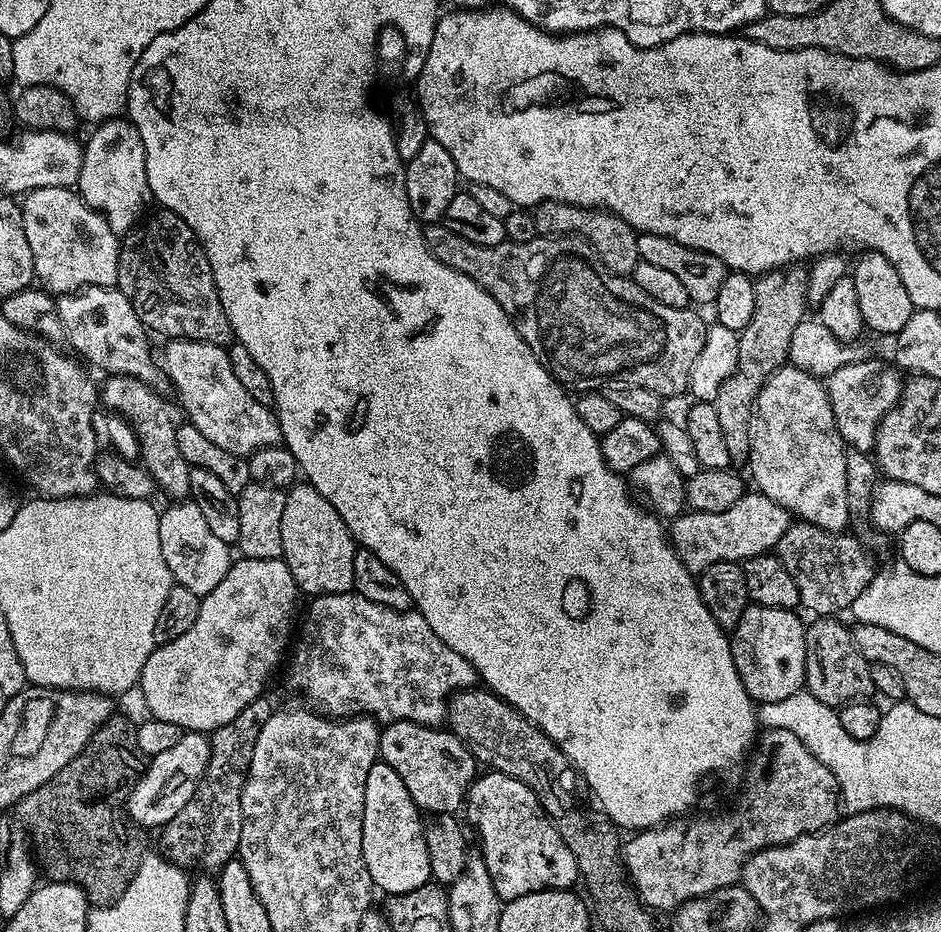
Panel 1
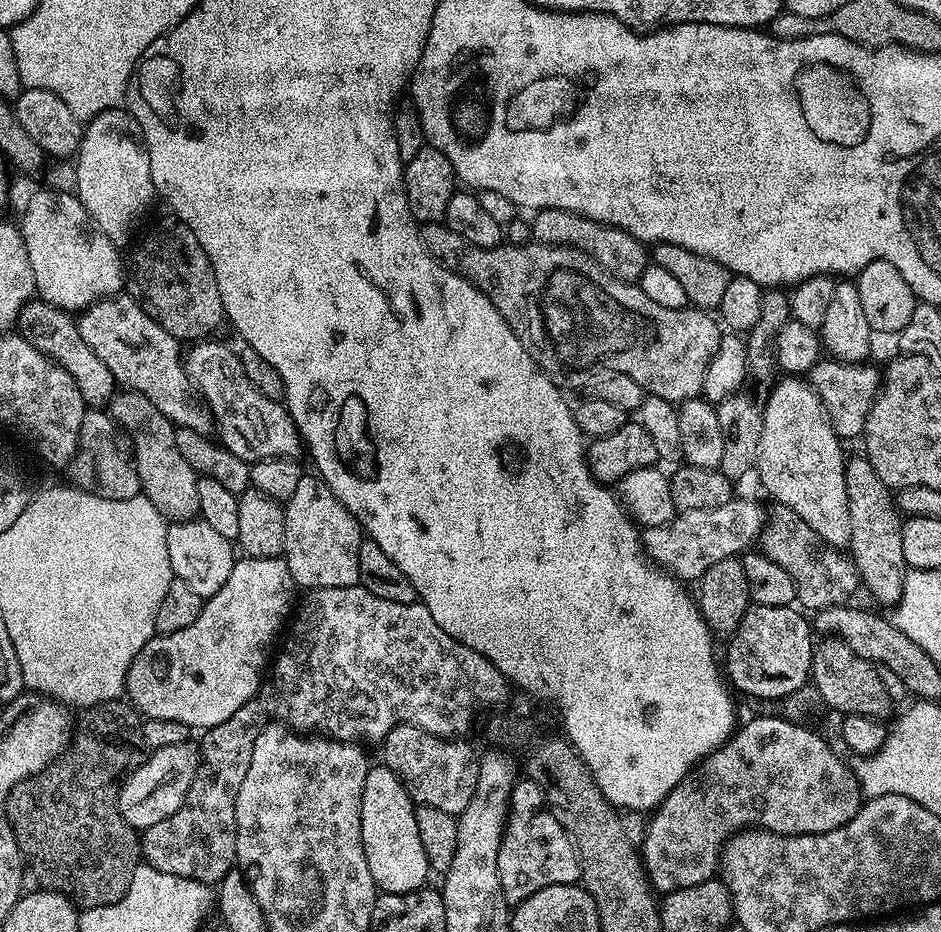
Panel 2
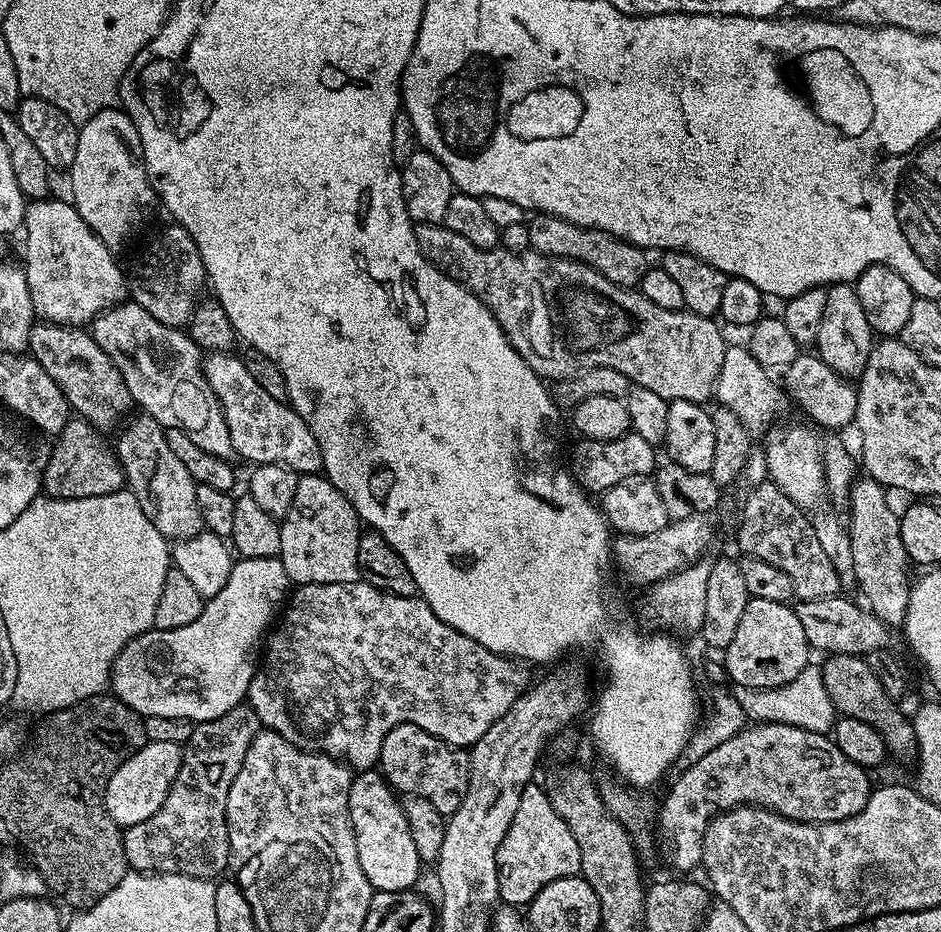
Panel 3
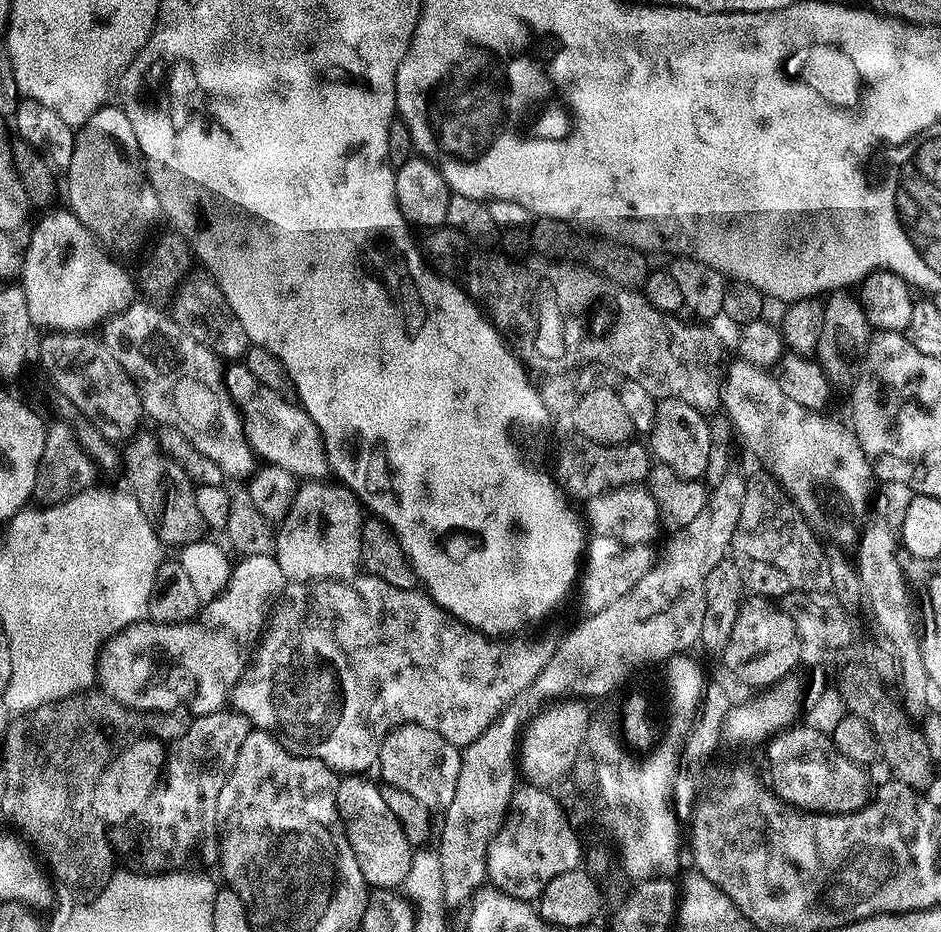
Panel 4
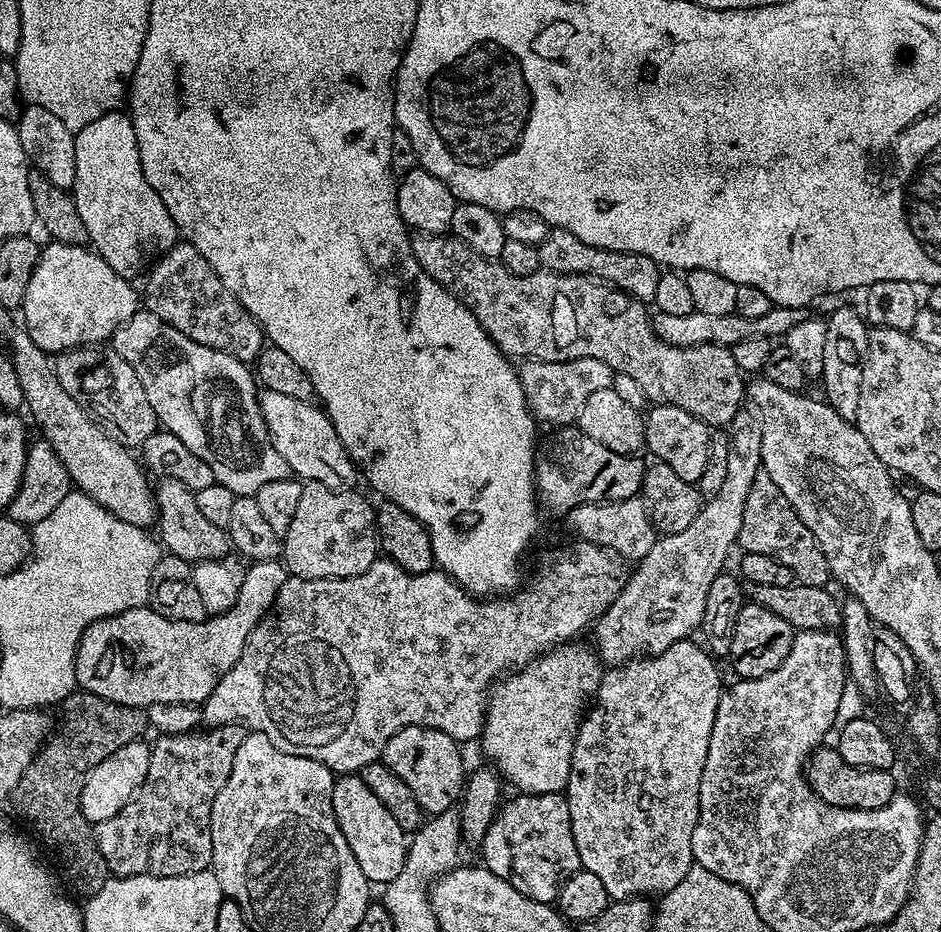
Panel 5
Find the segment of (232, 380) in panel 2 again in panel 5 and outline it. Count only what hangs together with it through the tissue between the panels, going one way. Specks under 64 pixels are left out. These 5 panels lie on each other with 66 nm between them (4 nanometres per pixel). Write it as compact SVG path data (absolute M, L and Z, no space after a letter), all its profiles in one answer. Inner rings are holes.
M267 390L259 393L262 418L268 427L268 439L286 458L289 473L295 474L301 481L317 480L334 488L334 472L328 468L328 460L322 450L322 432L330 426L322 428L320 424L332 424L323 407L307 400L286 398L286 394L278 394ZM316 407L316 408L315 408ZM297 472L297 473L296 473Z

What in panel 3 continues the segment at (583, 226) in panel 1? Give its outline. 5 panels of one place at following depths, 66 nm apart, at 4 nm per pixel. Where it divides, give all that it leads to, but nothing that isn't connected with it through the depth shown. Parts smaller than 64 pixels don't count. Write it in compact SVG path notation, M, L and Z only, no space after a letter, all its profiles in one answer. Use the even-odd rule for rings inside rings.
M547 214L533 215L527 225L530 230L531 251L541 252L544 256L578 260L623 288L639 289L642 278L648 273L650 261L649 253L645 249L619 240L617 236L599 232L597 228L577 228L560 216Z

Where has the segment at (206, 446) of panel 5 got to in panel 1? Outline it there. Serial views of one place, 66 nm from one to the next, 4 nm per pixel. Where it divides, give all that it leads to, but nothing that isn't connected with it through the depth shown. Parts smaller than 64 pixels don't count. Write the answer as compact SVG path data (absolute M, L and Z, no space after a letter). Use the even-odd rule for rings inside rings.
M89 286L79 292L61 295L56 300L56 313L64 327L64 340L72 343L71 351L89 365L97 364L104 374L133 376L150 385L161 379L157 357L156 360L152 357L152 348L148 345L149 333L119 288Z

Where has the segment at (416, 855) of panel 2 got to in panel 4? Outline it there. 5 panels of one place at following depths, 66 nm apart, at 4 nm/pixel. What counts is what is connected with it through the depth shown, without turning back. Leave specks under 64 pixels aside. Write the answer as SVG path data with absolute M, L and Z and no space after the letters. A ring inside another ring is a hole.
M348 774L340 780L336 791L336 805L340 821L344 823L344 833L354 850L354 858L358 858L358 870L362 870L362 878L372 888L399 889L403 885L406 874L410 874L410 862L414 846L406 842L406 835L402 832L402 826L398 818L394 818L393 812L386 807L386 798L381 785L375 779L367 780L364 774Z

